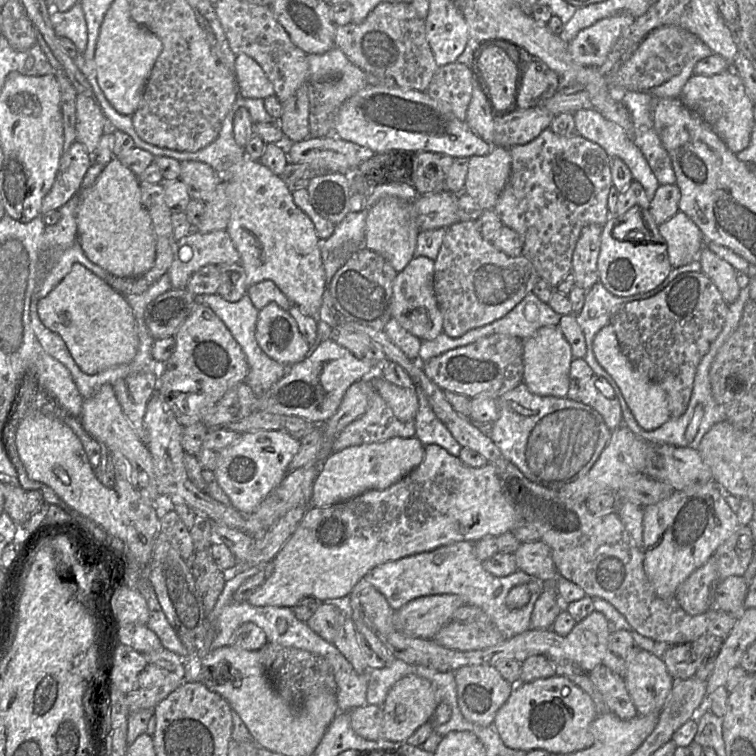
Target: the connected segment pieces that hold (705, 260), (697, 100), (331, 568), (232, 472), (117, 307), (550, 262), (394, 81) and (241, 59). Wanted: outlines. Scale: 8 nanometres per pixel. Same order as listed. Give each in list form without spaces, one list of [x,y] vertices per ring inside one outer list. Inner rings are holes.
[[[706,245],[702,247],[698,261],[701,272],[713,281],[724,301],[728,305],[734,303],[741,290],[737,282],[736,269]]]
[[[703,41],[694,42],[682,71],[646,92],[657,99],[679,98],[684,106],[700,116],[715,131],[731,152],[737,154],[750,144],[755,123],[754,102],[747,96],[741,78],[733,69],[713,76],[694,75],[696,63],[712,54],[713,51]]]
[[[438,445],[424,446],[424,457],[421,463],[408,475],[383,490],[367,490],[349,500],[335,503],[333,505],[317,508],[310,506],[296,530],[284,544],[280,552],[272,560],[272,572],[264,583],[256,589],[246,600],[253,606],[281,606],[294,608],[300,601],[306,598],[315,598],[320,602],[340,603],[344,602],[352,591],[353,587],[360,581],[371,569],[389,561],[398,560],[404,557],[432,551],[438,547],[454,542],[476,542],[486,537],[496,537],[498,535],[511,532],[513,528],[523,522],[519,512],[514,508],[510,500],[505,495],[500,480],[496,474],[495,467],[486,463],[482,467],[470,467],[465,465],[460,459],[450,455],[445,449]]]
[[[259,430],[241,433],[232,445],[220,451],[219,464],[214,473],[231,505],[243,515],[254,512],[289,472],[289,463],[299,451],[300,445],[299,439],[285,431]]]
[[[74,264],[70,273],[68,273],[68,275],[66,275],[64,279],[56,287],[54,287],[45,297],[39,299],[37,304],[37,311],[40,320],[44,324],[44,326],[58,334],[64,340],[71,356],[73,357],[77,365],[83,372],[87,374],[93,375],[115,365],[129,364],[134,359],[137,353],[139,339],[136,331],[136,321],[133,316],[132,309],[127,303],[125,297],[115,291],[103,279],[95,275],[93,272],[91,272],[81,264]]]
[[[550,127],[543,130],[533,141],[525,145],[517,145],[509,148],[509,153],[511,156],[510,175],[493,210],[497,213],[503,225],[513,229],[521,236],[523,240],[522,256],[526,257],[533,264],[540,278],[545,280],[552,288],[555,288],[567,274],[571,273],[572,256],[582,229],[590,224],[604,226],[608,218],[612,215],[608,210],[608,194],[613,185],[610,157],[598,144],[585,139],[579,134],[569,137],[559,136],[553,133]]]
[[[381,3],[360,24],[336,25],[335,45],[350,62],[367,74],[368,83],[373,85],[396,85],[402,89],[426,92],[439,68],[426,38],[425,20],[407,3]]]
[[[238,54],[235,60],[235,73],[239,96],[244,99],[265,99],[275,95],[274,86],[261,66],[246,54]]]

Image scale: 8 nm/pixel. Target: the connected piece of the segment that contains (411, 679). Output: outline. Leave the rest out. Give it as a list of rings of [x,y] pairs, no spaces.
[[[417,675],[401,678],[389,690],[382,706],[382,739],[395,743],[406,742],[421,725],[430,721],[437,704],[435,690],[429,680]]]

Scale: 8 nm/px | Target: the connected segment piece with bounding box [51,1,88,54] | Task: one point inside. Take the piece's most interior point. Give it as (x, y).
(71, 24)

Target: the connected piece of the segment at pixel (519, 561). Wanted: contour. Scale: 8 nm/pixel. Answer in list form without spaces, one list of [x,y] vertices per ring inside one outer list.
[[[542,541],[524,542],[513,553],[518,570],[543,583],[557,578],[550,548]]]

